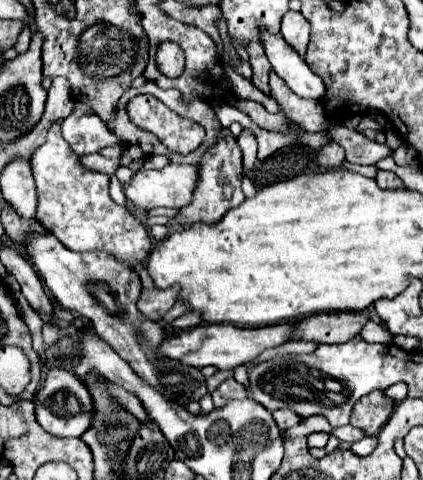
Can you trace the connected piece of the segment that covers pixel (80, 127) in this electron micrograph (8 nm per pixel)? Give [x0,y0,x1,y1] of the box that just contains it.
[62,102,118,156]

